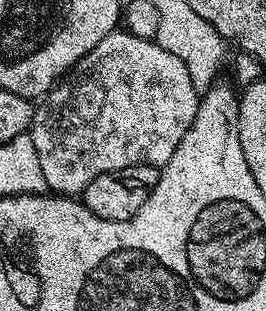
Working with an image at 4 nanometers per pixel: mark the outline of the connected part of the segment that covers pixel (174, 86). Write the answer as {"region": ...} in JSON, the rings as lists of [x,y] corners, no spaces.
{"region":[[[116,31],[105,35],[105,39],[101,39],[101,43],[97,43],[93,51],[89,51],[82,57],[75,64],[74,69],[70,70],[55,88],[48,91],[35,105],[29,136],[33,139],[33,147],[37,147],[37,159],[41,159],[41,172],[45,174],[48,190],[55,195],[79,195],[82,194],[86,185],[93,183],[93,179],[97,179],[97,175],[106,173],[119,175],[124,169],[134,165],[154,165],[156,167],[167,165],[169,159],[173,159],[173,151],[177,151],[177,143],[181,143],[185,131],[189,131],[193,123],[193,115],[197,115],[197,107],[201,100],[201,94],[193,87],[193,79],[189,79],[190,70],[191,66],[181,63],[181,59],[177,59],[173,51],[165,51],[165,47],[161,47],[154,40],[137,39],[137,35],[126,31]]]}

